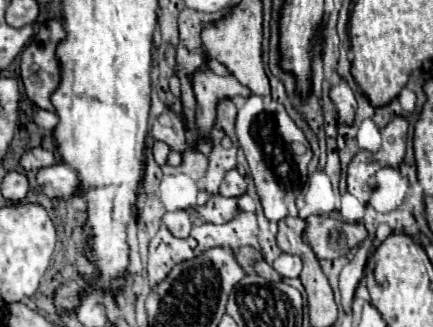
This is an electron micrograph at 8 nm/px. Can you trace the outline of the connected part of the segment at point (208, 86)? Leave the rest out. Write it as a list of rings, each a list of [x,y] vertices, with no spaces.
[[[200,70],[194,74],[192,78],[194,82],[194,94],[198,100],[198,132],[208,132],[208,128],[212,128],[214,124],[214,116],[216,116],[216,100],[220,100],[222,96],[248,96],[250,90],[246,90],[236,78],[232,76],[218,76],[212,70]]]

